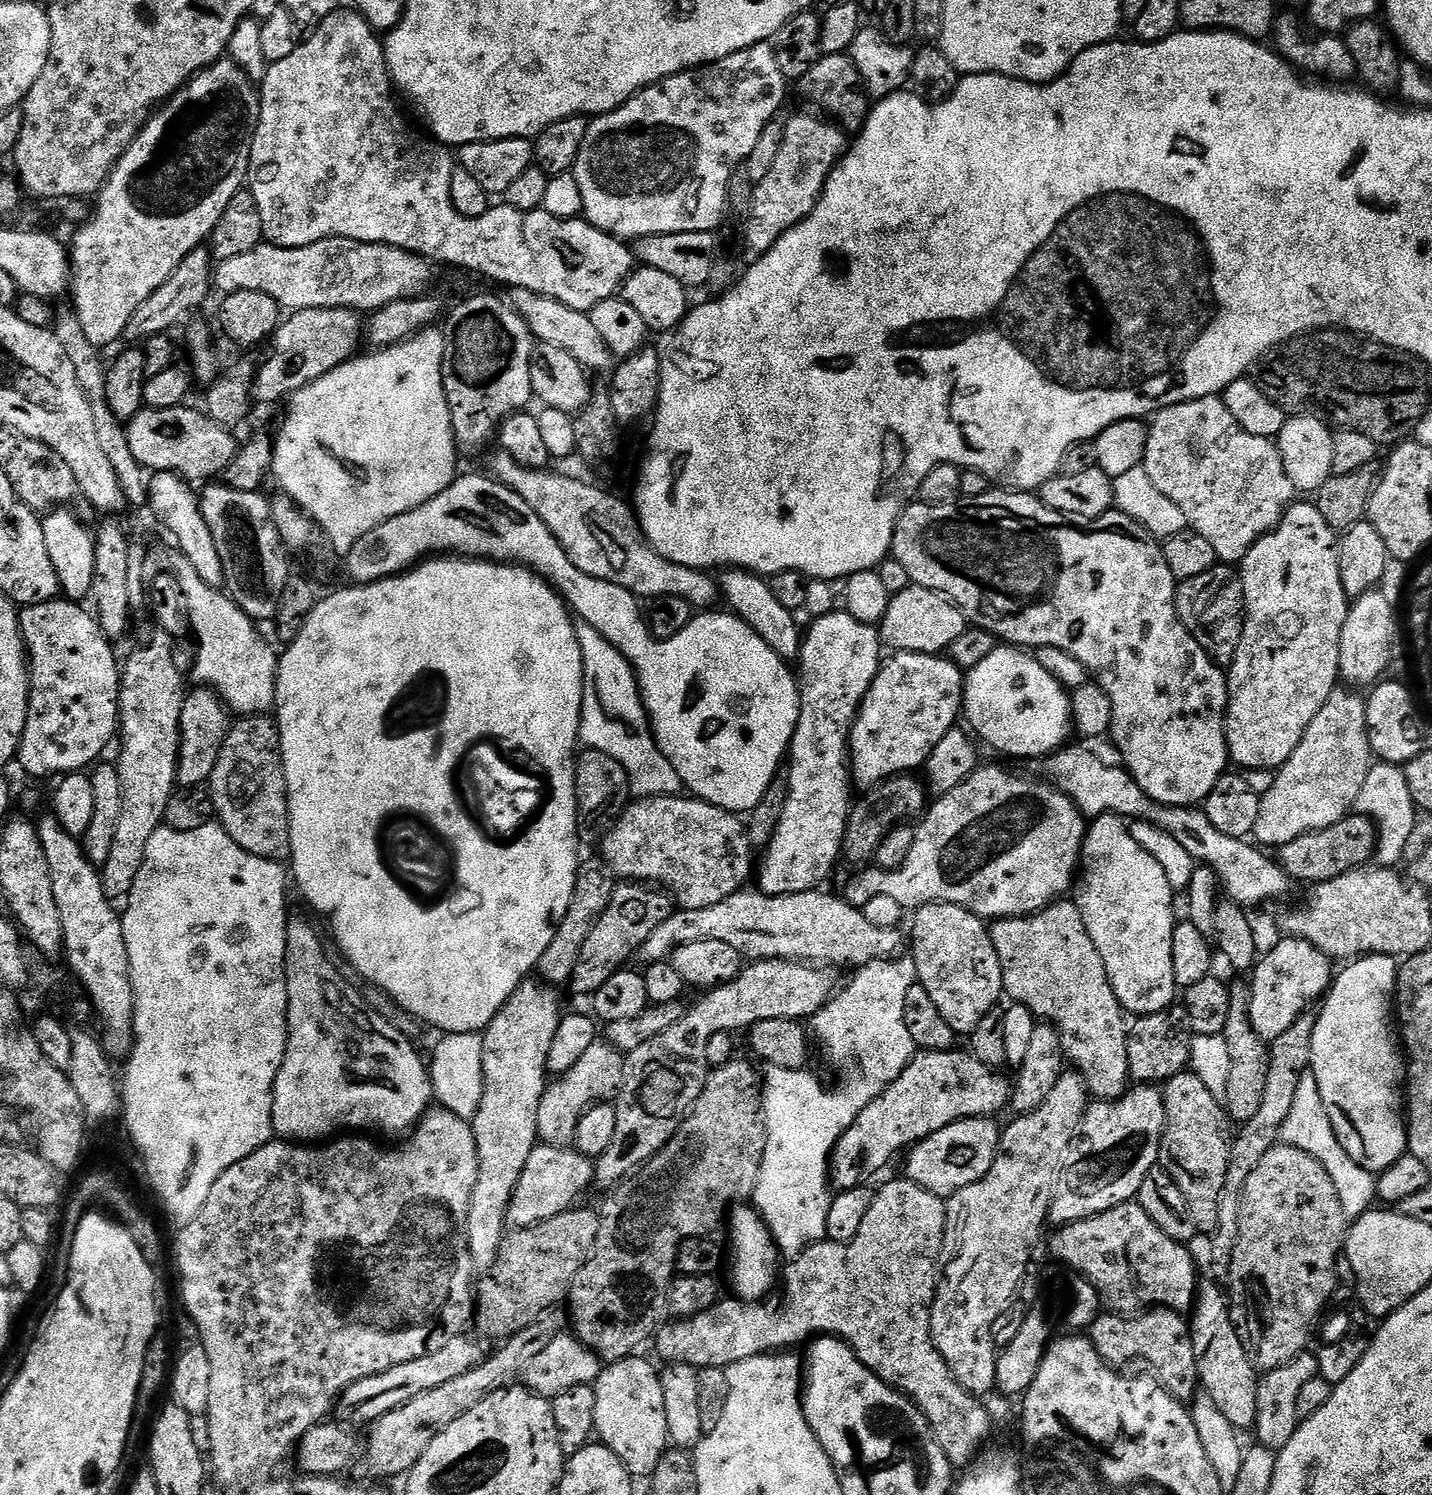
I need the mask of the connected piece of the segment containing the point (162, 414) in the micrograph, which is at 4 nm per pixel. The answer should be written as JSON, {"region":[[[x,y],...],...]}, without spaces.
{"region":[[[147,406],[141,408],[140,413],[133,420],[127,421],[126,424],[130,450],[134,454],[134,458],[138,458],[140,465],[153,473],[173,472],[176,476],[181,476],[189,482],[195,482],[195,480],[215,481],[226,470],[226,466],[230,466],[230,462],[236,456],[238,440],[232,437],[233,433],[229,429],[214,422],[201,409],[199,412],[196,408],[188,407],[181,406],[179,408],[167,408],[166,410]]]}

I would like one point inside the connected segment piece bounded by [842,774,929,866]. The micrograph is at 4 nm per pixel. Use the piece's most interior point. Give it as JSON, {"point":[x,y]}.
{"point":[890,804]}

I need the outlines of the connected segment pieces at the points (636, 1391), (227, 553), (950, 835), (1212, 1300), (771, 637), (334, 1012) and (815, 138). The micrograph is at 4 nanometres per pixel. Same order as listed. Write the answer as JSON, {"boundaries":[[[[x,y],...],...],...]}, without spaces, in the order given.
{"boundaries":[[[[633,1354],[627,1360],[613,1360],[601,1371],[594,1385],[594,1432],[599,1443],[606,1445],[623,1462],[629,1474],[636,1478],[648,1478],[665,1452],[669,1451],[670,1441],[666,1426],[666,1402],[662,1399],[662,1382],[657,1365],[651,1359],[639,1360],[638,1357]]],[[[212,482],[205,488],[208,489],[198,496],[200,509],[202,518],[206,518],[206,526],[210,526],[214,546],[218,546],[218,558],[222,558],[228,595],[252,621],[275,621],[282,590],[286,590],[290,575],[290,556],[274,526],[269,497],[260,492],[234,490],[223,482]]],[[[977,767],[966,782],[954,786],[954,790],[939,797],[937,804],[933,803],[923,813],[910,854],[906,854],[900,868],[885,870],[868,866],[857,871],[860,873],[842,892],[843,899],[861,910],[870,898],[879,896],[894,898],[905,910],[927,904],[953,904],[970,910],[985,922],[995,922],[1032,916],[1063,897],[1067,893],[1064,891],[1073,887],[1078,872],[1086,818],[1068,795],[1051,784],[1015,776],[1004,768],[984,767]]],[[[1201,1281],[1197,1285],[1196,1301],[1190,1310],[1188,1318],[1191,1342],[1194,1345],[1194,1362],[1200,1379],[1199,1387],[1202,1389],[1203,1395],[1212,1398],[1214,1406],[1218,1406],[1218,1410],[1222,1410],[1226,1422],[1233,1424],[1237,1430],[1251,1429],[1256,1423],[1256,1411],[1258,1410],[1258,1386],[1260,1385],[1258,1370],[1248,1361],[1245,1348],[1241,1344],[1241,1339],[1238,1338],[1225,1293],[1223,1296],[1219,1286],[1214,1284],[1216,1282],[1209,1281]]],[[[724,570],[719,573],[718,587],[723,603],[728,603],[727,607],[740,619],[745,620],[756,631],[758,638],[762,638],[762,642],[766,642],[766,646],[774,650],[774,654],[778,654],[786,662],[799,661],[802,628],[800,632],[800,624],[794,613],[786,610],[786,606],[782,606],[778,598],[774,598],[772,585],[765,577],[755,572]]],[[[289,919],[286,930],[286,952],[284,954],[284,977],[286,978],[286,994],[288,995],[288,1041],[286,1042],[286,1054],[282,1066],[276,1075],[274,1090],[272,1091],[272,1131],[279,1139],[285,1142],[295,1142],[305,1146],[313,1142],[324,1142],[337,1134],[376,1134],[372,1132],[385,1132],[392,1136],[395,1132],[411,1133],[412,1129],[420,1123],[424,1113],[433,1103],[432,1077],[426,1067],[426,1060],[416,1053],[417,1045],[407,1040],[386,1018],[382,1018],[369,1004],[364,1001],[361,989],[355,988],[342,973],[336,969],[334,961],[328,957],[320,936],[304,920]]],[[[792,116],[784,124],[782,150],[778,150],[778,159],[770,174],[766,174],[755,189],[752,210],[746,217],[748,229],[744,232],[744,248],[753,252],[753,257],[766,255],[786,230],[802,223],[814,211],[824,193],[828,175],[836,169],[846,151],[845,129],[816,116]]]]}

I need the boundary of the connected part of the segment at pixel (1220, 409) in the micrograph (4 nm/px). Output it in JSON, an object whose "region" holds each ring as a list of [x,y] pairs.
{"region":[[[1220,396],[1182,402],[1155,413],[1150,420],[1142,466],[1150,482],[1186,514],[1188,528],[1202,534],[1202,538],[1214,546],[1217,561],[1229,566],[1239,565],[1250,546],[1278,526],[1298,496],[1298,490],[1286,474],[1279,447],[1272,440],[1246,434],[1246,430],[1234,422],[1234,414],[1226,410]]]}

